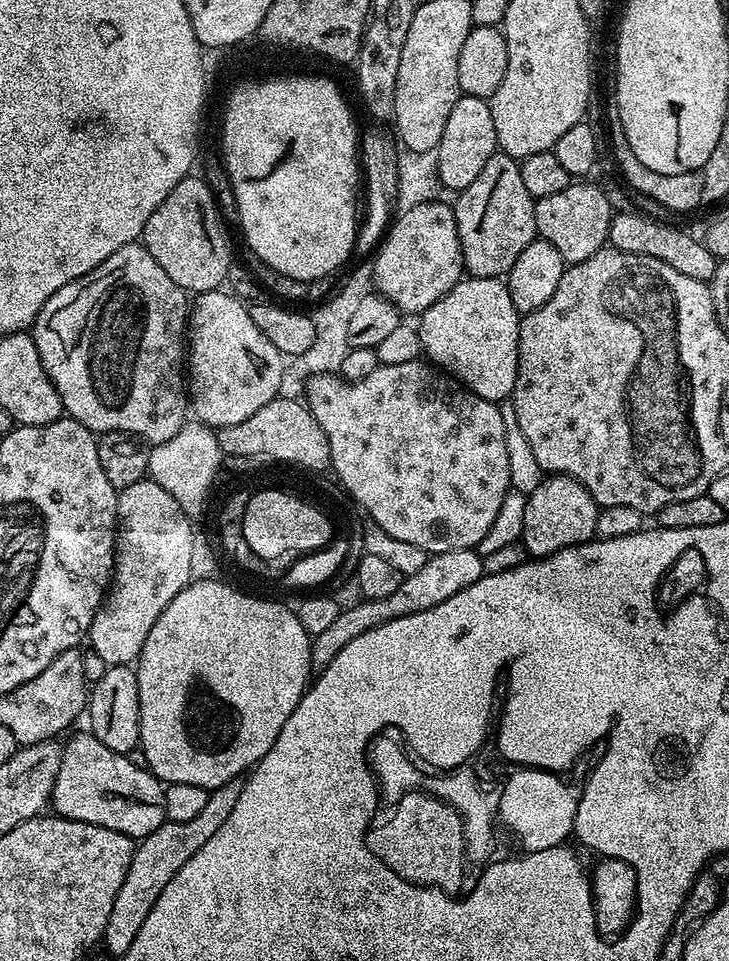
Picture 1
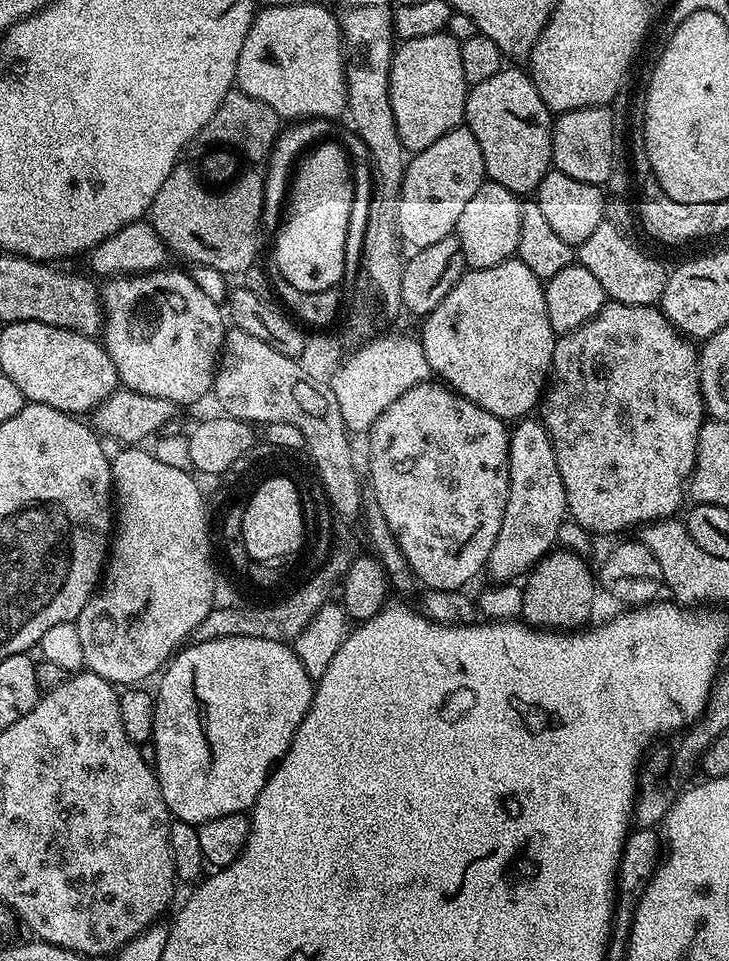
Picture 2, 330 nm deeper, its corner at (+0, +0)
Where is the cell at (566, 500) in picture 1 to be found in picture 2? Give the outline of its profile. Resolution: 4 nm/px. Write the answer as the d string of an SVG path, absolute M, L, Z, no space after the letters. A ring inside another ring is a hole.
M553 550L536 563L522 584L524 597L520 616L523 623L545 630L576 630L589 623L588 615L598 593L598 580L584 559L578 552Z

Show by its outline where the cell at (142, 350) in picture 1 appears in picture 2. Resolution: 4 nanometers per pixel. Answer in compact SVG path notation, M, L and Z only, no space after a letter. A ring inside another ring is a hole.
M142 272L139 274L117 274L107 281L108 284L102 288L102 307L104 310L104 326L102 329L102 343L110 354L114 366L120 375L120 383L131 392L138 394L150 394L150 398L166 398L178 406L184 404L196 404L204 395L211 393L216 379L216 369L218 367L218 357L224 347L224 333L226 331L226 316L222 311L221 305L210 302L202 290L193 282L191 275L185 272Z

